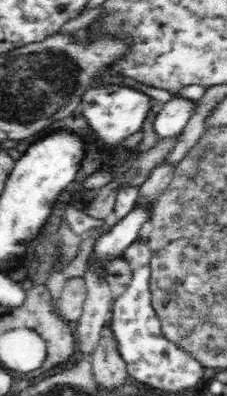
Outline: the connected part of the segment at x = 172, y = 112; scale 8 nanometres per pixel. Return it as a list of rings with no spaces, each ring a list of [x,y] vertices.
[[[174,98],[157,107],[154,132],[160,138],[179,136],[192,116],[194,116],[194,104],[186,98]]]

